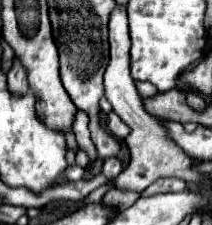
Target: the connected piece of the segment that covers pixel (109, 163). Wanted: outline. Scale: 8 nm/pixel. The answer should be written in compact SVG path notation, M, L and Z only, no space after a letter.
M106 158L102 160L102 174L108 178L108 182L114 182L114 178L120 174L122 164L118 158Z

